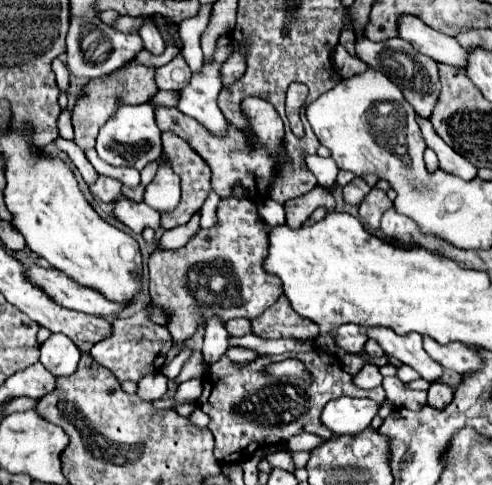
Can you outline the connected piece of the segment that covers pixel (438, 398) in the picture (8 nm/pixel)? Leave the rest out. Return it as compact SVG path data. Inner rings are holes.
M437 382L437 384L431 384L429 392L427 392L427 402L429 406L433 408L445 408L445 404L449 404L453 400L453 388L445 382Z

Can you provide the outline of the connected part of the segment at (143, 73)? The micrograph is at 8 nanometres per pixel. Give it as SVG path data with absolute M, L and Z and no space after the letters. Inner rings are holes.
M127 62L119 72L115 72L109 78L97 78L91 80L81 96L77 98L77 104L73 108L73 128L75 128L75 144L81 150L95 148L95 138L99 128L109 120L109 116L123 104L143 104L151 100L157 94L157 86L153 82L153 68L139 66L135 62Z

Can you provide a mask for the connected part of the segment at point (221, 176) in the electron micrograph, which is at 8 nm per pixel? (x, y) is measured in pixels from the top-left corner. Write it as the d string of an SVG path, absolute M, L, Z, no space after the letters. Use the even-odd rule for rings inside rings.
M247 98L243 104L243 110L251 120L251 130L257 134L255 148L247 146L247 136L241 130L229 126L229 136L225 136L225 140L221 140L221 138L205 132L205 128L201 128L201 124L197 124L193 118L185 116L177 108L157 106L155 116L157 116L157 126L163 132L171 130L171 132L181 134L181 138L189 140L189 144L199 152L199 156L209 164L211 186L221 198L231 196L233 186L241 184L247 188L247 196L257 204L267 198L267 190L269 190L273 172L277 170L277 160L281 154L281 144L283 144L283 122L281 122L277 110L273 108L273 104L269 104L267 100L261 100L261 98Z

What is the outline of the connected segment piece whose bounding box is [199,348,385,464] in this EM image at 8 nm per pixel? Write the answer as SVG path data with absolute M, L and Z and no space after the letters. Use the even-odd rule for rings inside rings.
M313 348L311 352L294 354L286 352L281 355L261 354L249 364L233 364L227 356L223 356L219 362L211 364L209 374L203 378L203 394L199 398L199 408L211 416L209 430L215 436L215 458L223 464L231 462L243 462L243 458L251 456L255 450L263 446L279 444L281 440L287 442L291 436L301 432L319 434L323 438L331 438L331 432L321 424L321 408L331 400L339 396L365 396L375 402L385 400L383 386L377 386L373 390L365 390L355 386L353 376L343 370L343 366L337 360L335 368L335 356ZM287 358L299 358L305 362L305 366L313 372L317 378L313 384L305 384L299 380L273 380L261 376L261 368L269 362L285 360Z

